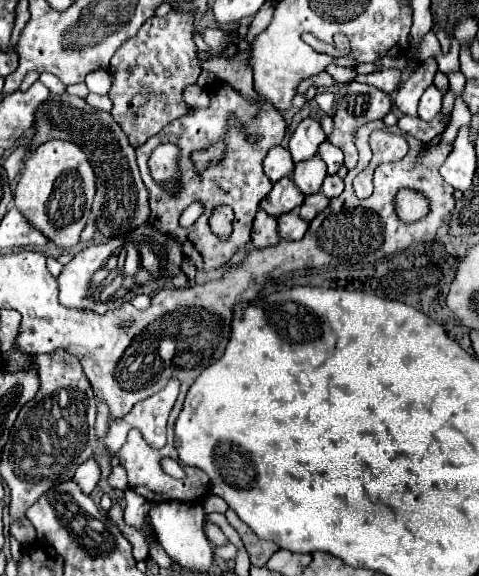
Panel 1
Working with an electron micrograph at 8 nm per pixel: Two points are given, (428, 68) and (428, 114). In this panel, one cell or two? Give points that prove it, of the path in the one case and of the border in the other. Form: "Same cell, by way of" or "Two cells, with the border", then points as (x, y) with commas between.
Two cells, with the border (417, 118), (417, 109), (419, 106), (420, 98), (422, 97), (422, 94), (424, 94), (424, 92), (434, 83)

